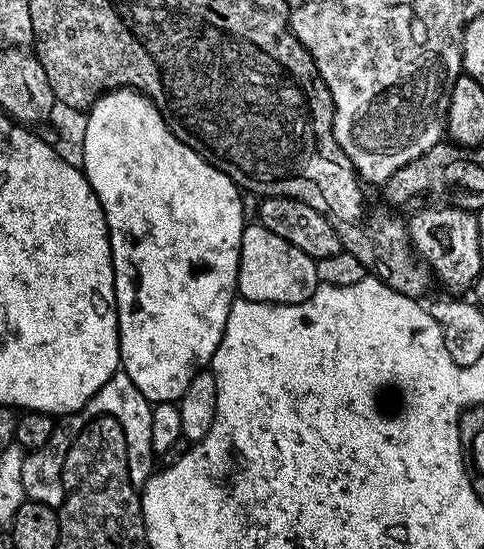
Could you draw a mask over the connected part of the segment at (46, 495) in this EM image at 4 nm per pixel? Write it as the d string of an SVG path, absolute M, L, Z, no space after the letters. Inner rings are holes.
M120 370L111 375L109 382L105 382L105 386L97 390L97 394L93 394L90 402L56 423L49 442L45 442L41 450L33 450L24 455L21 462L21 486L25 486L28 500L41 502L56 510L63 505L65 454L76 434L96 416L111 416L119 423L127 443L129 478L136 486L147 483L147 479L157 468L157 453L153 450L153 405L145 398L145 394L141 394L141 390L137 390L137 386L133 386L133 378L129 378L129 374Z

